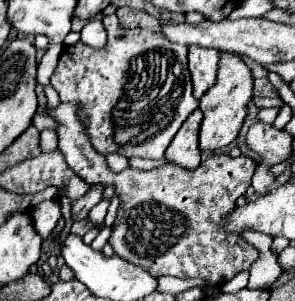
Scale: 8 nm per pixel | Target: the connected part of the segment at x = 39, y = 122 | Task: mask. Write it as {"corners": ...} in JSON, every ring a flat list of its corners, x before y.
{"corners":[[43,114,43,116,35,116,33,118,33,124,43,132,43,130,47,130,47,128,53,128,53,130,57,130,59,128,59,122,55,120,55,118,51,118,51,116,47,116,47,114]]}

